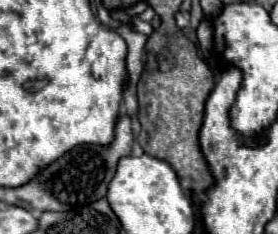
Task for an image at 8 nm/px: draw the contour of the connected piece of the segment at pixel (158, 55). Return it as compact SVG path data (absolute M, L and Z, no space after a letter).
M163 16L161 26L147 38L147 64L137 84L139 96L139 146L153 158L167 160L177 172L183 188L203 192L213 184L213 176L199 150L199 128L205 100L213 88L209 66L197 56L195 44L177 28L173 16Z

